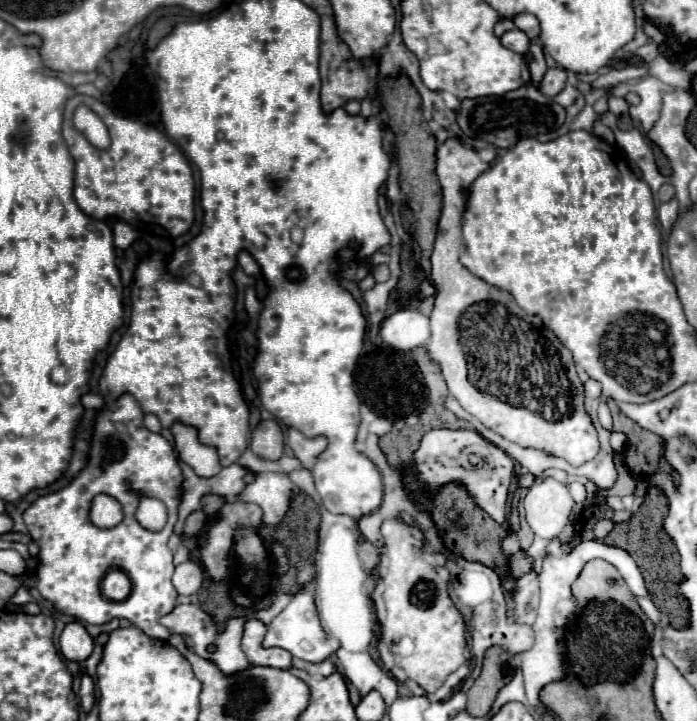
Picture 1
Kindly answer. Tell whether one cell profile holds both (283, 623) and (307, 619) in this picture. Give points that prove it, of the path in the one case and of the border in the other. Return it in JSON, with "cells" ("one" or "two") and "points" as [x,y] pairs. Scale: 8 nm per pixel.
{"cells":"one","points":[[295,624]]}

